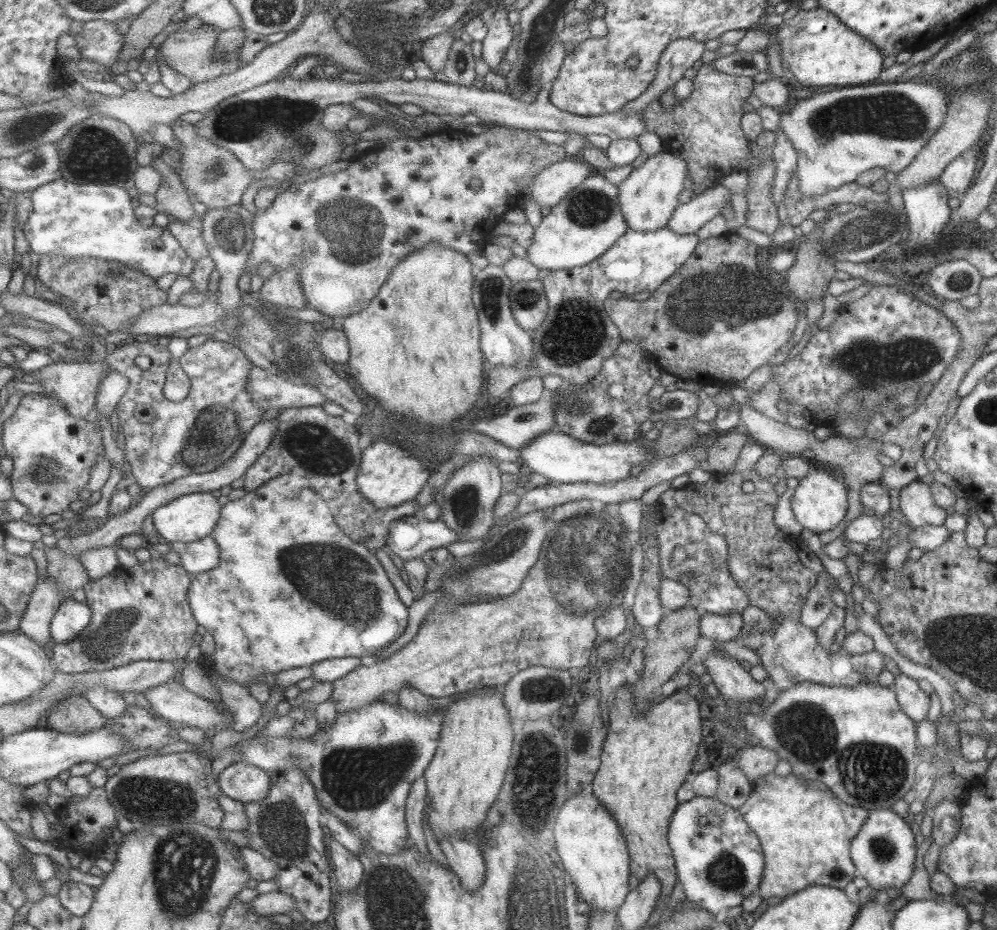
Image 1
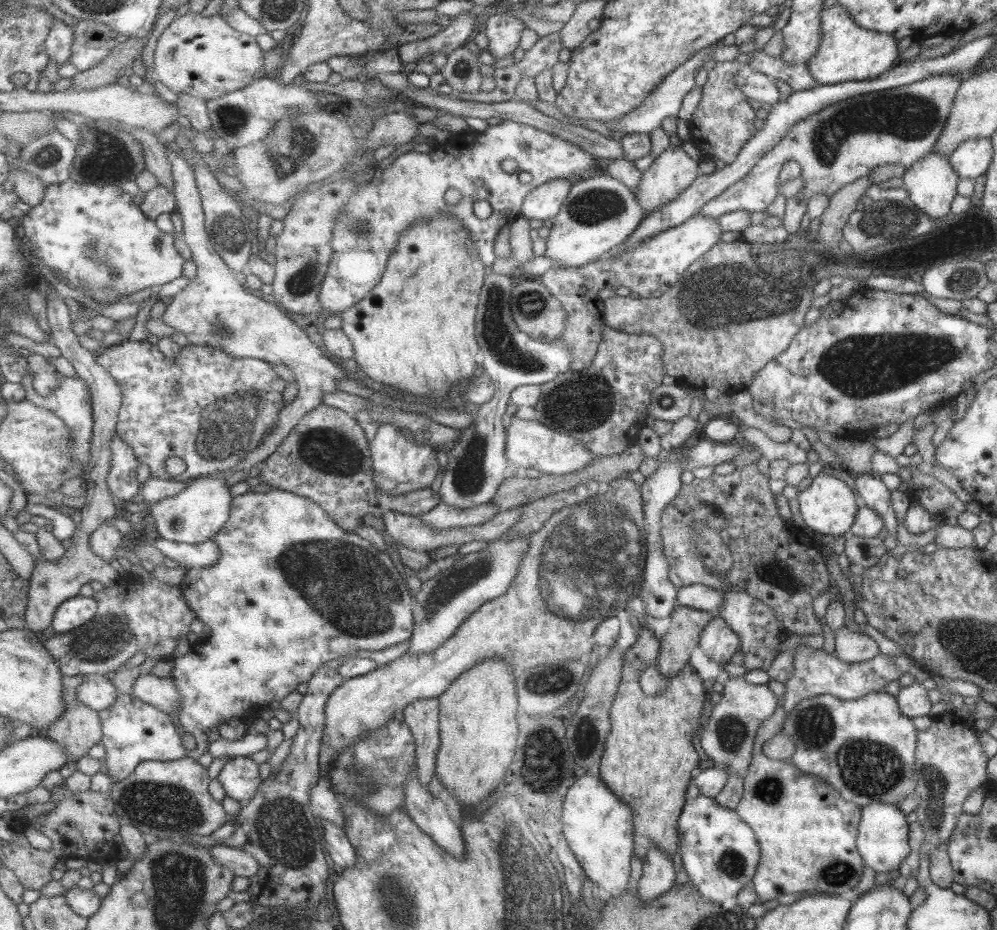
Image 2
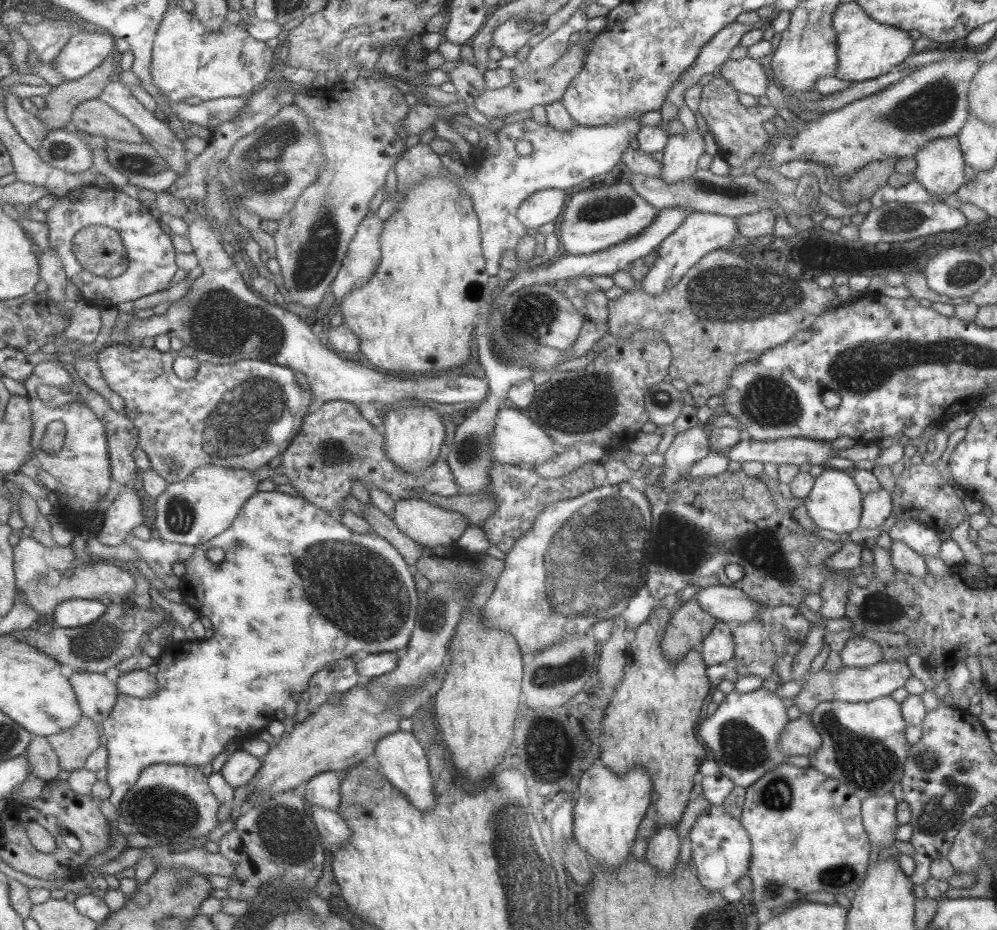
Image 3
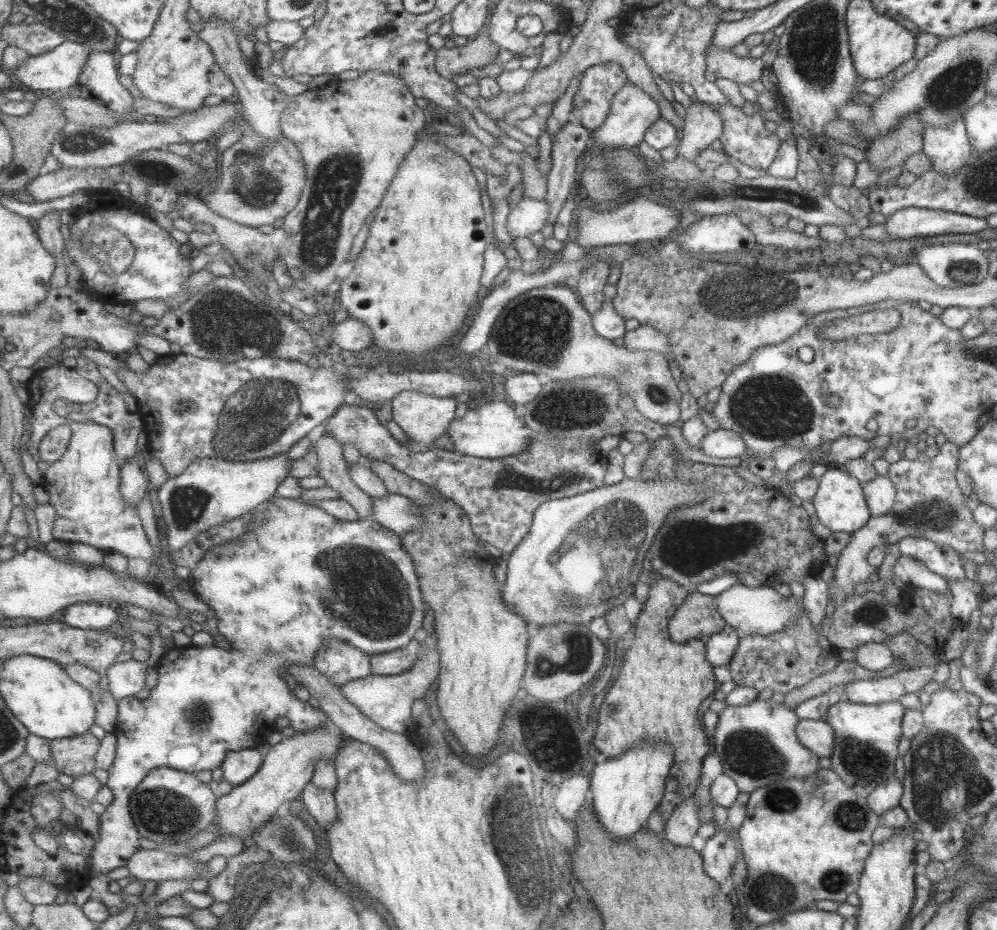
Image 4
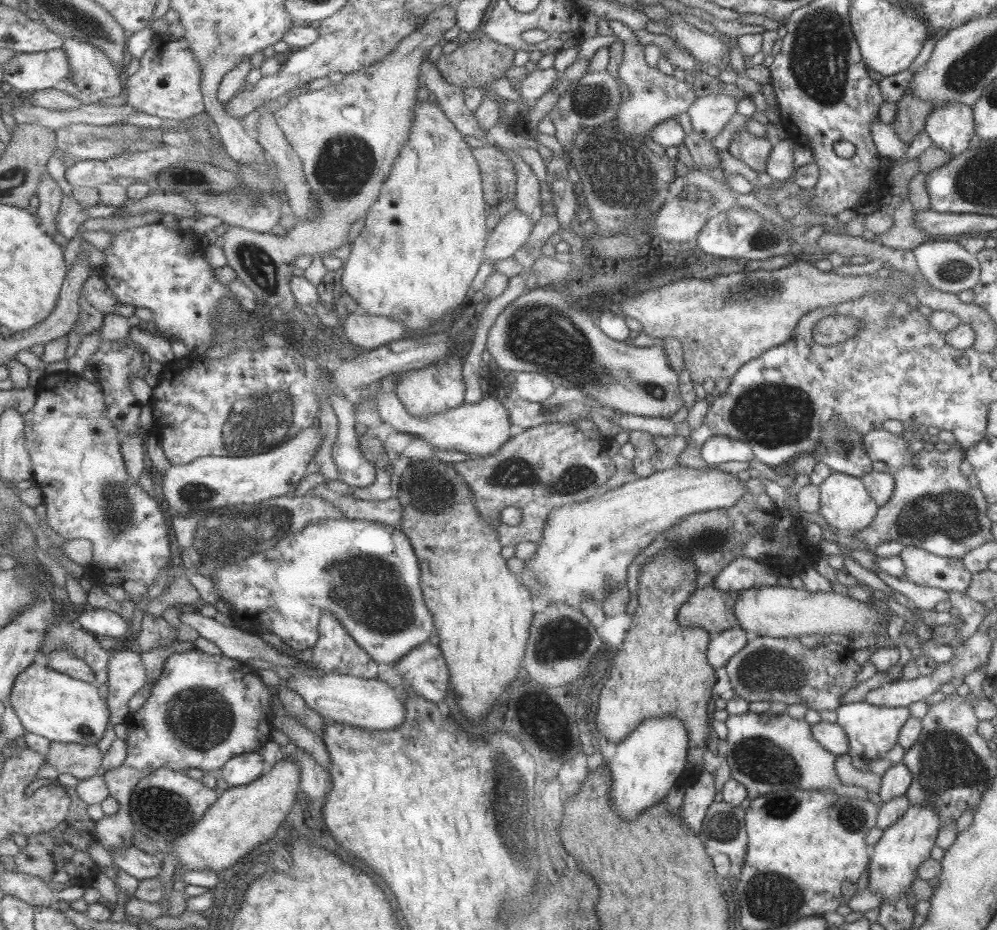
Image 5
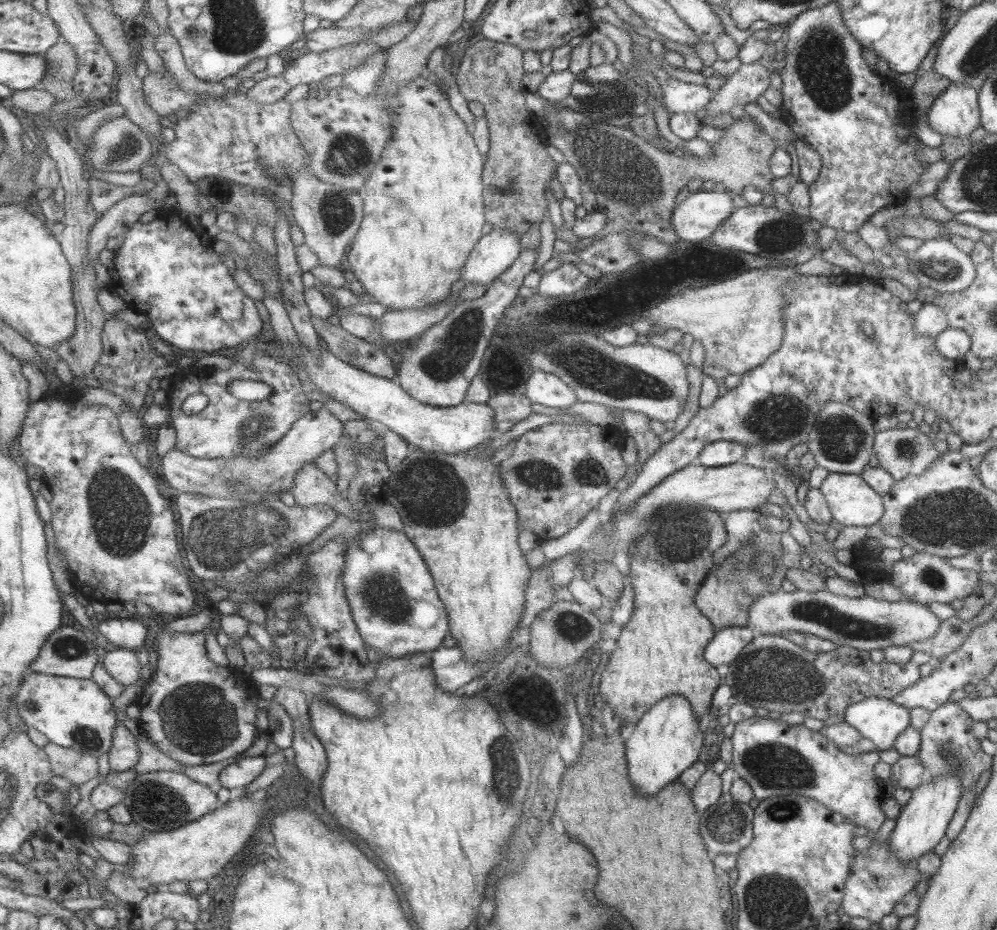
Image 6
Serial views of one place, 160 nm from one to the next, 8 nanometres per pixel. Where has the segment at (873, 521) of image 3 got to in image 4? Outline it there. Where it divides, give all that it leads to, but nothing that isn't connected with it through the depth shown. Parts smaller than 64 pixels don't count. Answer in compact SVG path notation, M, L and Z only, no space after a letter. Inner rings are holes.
M876 474L869 482L861 486L871 517L883 515L893 507L896 490L886 476Z

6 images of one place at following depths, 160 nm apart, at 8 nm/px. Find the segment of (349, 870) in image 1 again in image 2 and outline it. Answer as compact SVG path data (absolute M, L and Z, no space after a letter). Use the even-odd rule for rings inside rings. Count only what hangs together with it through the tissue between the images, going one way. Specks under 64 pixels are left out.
M323 820L326 834L326 848L337 870L349 869L357 863L357 852L345 828Z

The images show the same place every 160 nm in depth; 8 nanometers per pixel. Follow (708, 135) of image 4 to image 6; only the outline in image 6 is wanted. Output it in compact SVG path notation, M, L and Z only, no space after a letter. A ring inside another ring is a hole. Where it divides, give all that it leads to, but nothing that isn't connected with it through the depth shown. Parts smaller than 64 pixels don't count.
M741 63L719 89L712 93L704 106L706 116L729 113L739 104L755 102L757 96L770 86L768 74L771 71L757 63Z

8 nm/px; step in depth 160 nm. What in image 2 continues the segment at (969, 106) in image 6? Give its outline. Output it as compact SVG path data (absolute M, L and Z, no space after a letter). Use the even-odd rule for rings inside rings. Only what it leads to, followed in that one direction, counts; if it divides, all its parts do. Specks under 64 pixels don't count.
M931 150L905 169L901 184L907 191L907 200L915 208L929 218L941 218L950 214L957 180L949 161Z

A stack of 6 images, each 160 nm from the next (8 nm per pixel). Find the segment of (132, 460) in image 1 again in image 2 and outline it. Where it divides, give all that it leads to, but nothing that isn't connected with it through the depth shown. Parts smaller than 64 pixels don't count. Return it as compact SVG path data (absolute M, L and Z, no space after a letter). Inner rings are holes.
M140 340L140 341L125 341L113 346L102 346L98 352L98 362L101 366L107 368L110 374L117 380L119 388L121 388L124 396L123 408L120 413L120 419L116 429L116 434L123 439L123 441L129 443L138 459L141 463L148 465L150 469L150 477L161 478L165 480L191 480L197 479L198 477L211 475L216 471L224 471L231 467L235 467L237 463L240 463L241 459L244 459L245 455L252 453L261 448L263 440L269 436L269 432L277 426L279 420L279 414L286 408L283 398L283 390L287 388L287 382L279 378L279 374L273 370L273 364L265 360L259 360L255 358L239 358L231 356L226 353L224 348L210 347L207 345L196 345L189 342L184 349L179 353L177 359L169 359L169 357L161 352L158 343L151 344L151 342ZM171 456L177 456L186 463L186 470L183 475L171 476L169 470L165 468L167 464L167 458Z

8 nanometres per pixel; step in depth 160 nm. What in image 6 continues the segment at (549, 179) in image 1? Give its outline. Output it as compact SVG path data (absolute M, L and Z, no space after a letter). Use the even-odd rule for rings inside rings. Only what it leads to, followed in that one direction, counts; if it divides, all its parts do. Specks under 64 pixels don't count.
M493 228L473 249L462 280L489 286L517 260L520 249L520 236L514 230Z

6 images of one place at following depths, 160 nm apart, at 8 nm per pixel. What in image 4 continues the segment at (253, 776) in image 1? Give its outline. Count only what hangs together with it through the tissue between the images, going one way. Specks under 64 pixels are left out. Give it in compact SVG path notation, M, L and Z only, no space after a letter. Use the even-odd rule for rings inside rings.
M259 749L231 751L221 766L223 778L232 786L251 780L260 771L265 755Z

